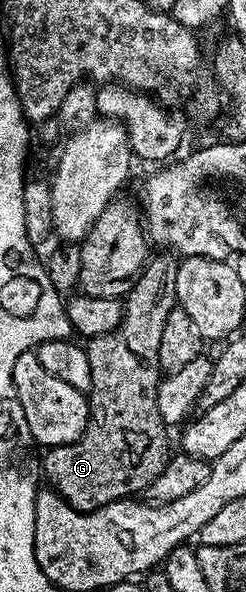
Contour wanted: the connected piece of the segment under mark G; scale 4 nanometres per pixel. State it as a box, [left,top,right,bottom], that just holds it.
[40,253,178,511]

